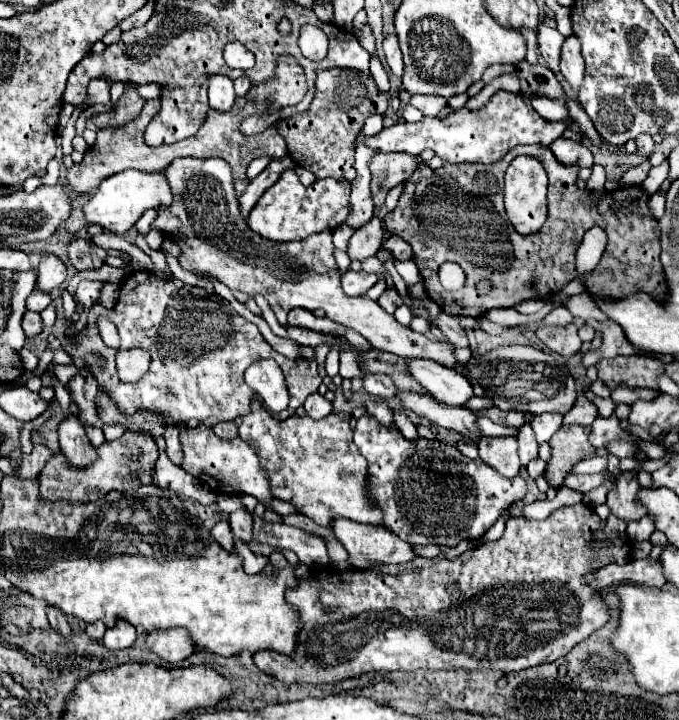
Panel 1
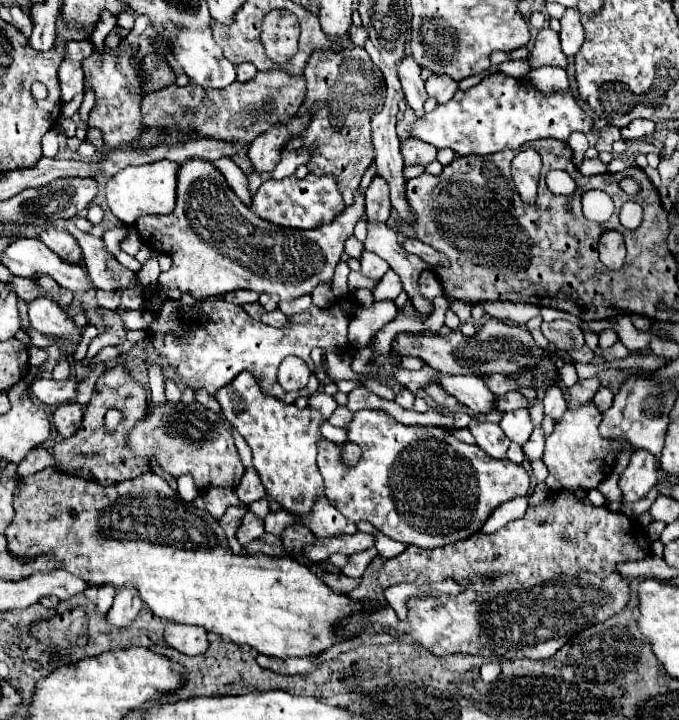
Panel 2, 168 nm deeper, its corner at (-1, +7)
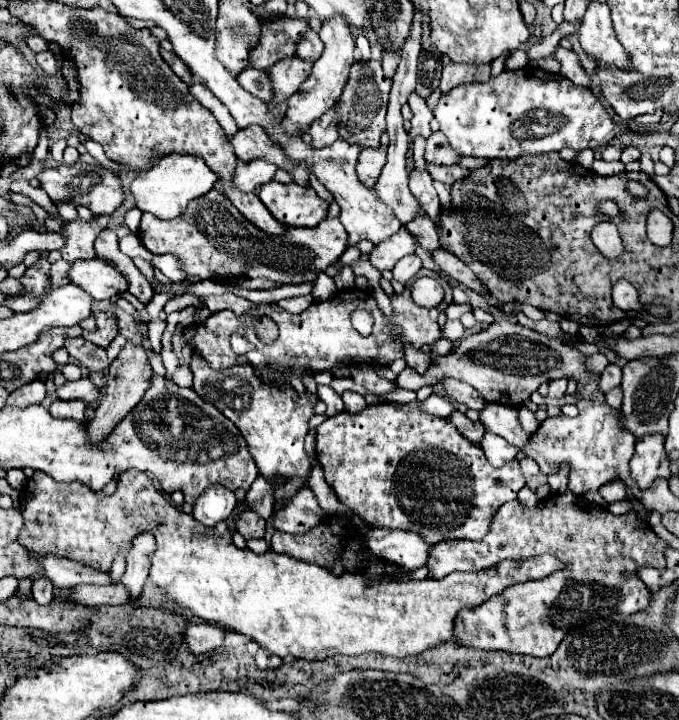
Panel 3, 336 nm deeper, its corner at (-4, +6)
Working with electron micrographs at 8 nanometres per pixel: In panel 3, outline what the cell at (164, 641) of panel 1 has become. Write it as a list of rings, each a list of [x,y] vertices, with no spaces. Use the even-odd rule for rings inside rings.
[[[207,623],[189,625],[185,629],[185,645],[193,655],[203,655],[223,645],[223,633],[225,631],[219,629],[217,625],[207,625]]]

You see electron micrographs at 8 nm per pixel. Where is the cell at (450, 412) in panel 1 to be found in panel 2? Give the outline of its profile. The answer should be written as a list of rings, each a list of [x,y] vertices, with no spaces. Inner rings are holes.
[[[472,420],[470,432],[474,434],[476,444],[486,454],[490,454],[496,460],[504,460],[506,458],[506,450],[510,446],[510,440],[508,440],[508,436],[502,432],[502,428],[496,422],[482,422],[482,424],[478,424],[478,422]]]

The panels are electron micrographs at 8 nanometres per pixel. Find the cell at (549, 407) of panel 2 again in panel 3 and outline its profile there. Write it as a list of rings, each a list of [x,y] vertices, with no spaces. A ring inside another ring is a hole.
[[[557,379],[557,381],[551,381],[551,383],[549,383],[549,395],[547,395],[547,397],[561,399],[561,397],[565,395],[565,389],[567,389],[567,379]]]

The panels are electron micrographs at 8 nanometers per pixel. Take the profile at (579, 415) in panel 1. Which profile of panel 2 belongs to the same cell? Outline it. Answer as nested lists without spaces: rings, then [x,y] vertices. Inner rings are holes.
[[[600,386],[598,394],[594,396],[594,404],[598,404],[600,412],[606,412],[612,406],[612,398],[614,398],[614,392],[610,388],[606,388],[606,386]]]

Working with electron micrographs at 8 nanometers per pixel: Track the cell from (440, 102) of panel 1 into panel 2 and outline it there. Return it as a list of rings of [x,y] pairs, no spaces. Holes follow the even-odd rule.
[[[432,74],[432,76],[428,78],[428,82],[426,82],[426,92],[428,92],[428,96],[436,98],[438,104],[448,102],[448,100],[454,96],[456,90],[458,90],[458,82],[452,80],[452,78],[448,78],[446,74]]]

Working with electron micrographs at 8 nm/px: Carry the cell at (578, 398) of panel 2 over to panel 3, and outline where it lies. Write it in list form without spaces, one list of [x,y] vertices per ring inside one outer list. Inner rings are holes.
[[[615,363],[607,365],[605,371],[601,373],[601,379],[599,379],[599,387],[601,387],[601,391],[607,393],[607,391],[619,387],[619,383],[621,383],[621,367],[615,365]]]

